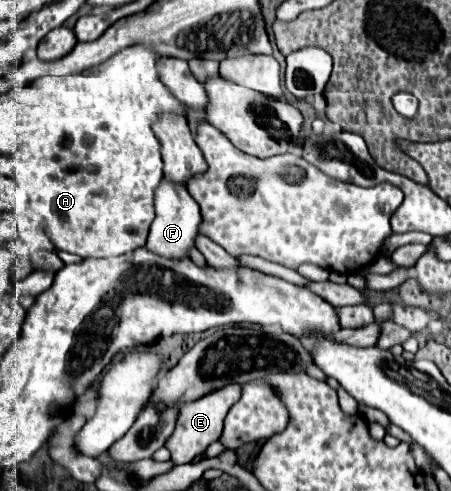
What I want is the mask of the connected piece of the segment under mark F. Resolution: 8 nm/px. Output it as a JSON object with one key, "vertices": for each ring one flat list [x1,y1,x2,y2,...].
{"vertices":[[162,180,156,188,156,218,150,228,150,236,146,242,146,248,158,256,164,256,168,260,184,260,190,256,190,250,194,248,196,236,200,234,198,226,202,222,200,206,194,202,194,198,188,194,188,190,180,184,172,184]]}

